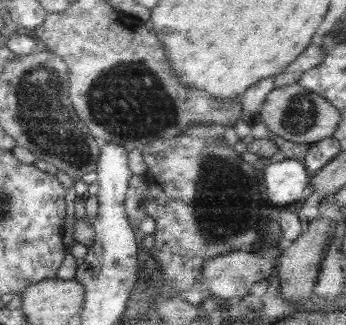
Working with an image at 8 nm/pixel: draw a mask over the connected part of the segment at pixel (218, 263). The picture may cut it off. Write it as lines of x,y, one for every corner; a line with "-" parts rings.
232,251
207,260
201,277
219,302
247,296
249,290
268,280
261,272
259,258
249,252

